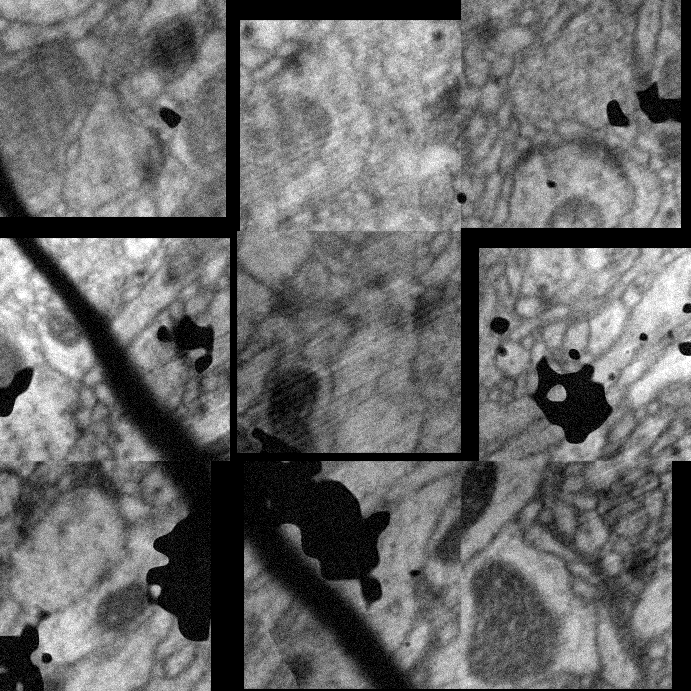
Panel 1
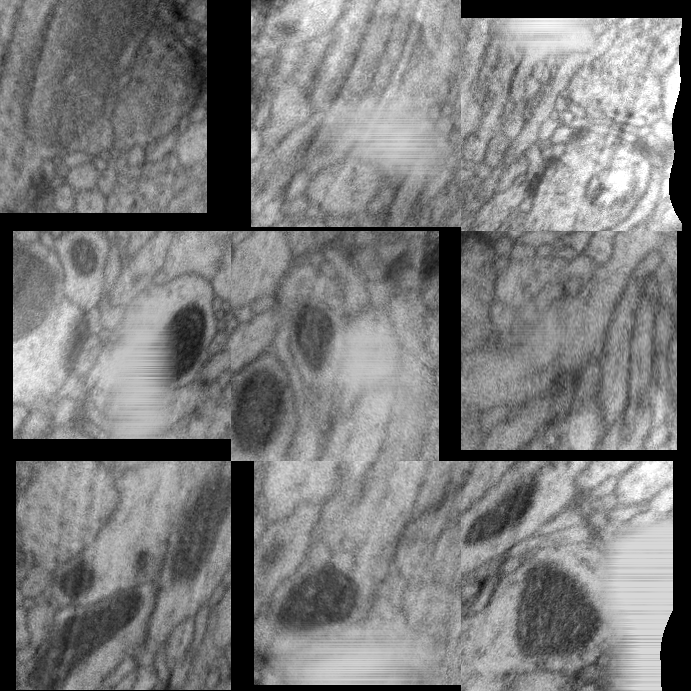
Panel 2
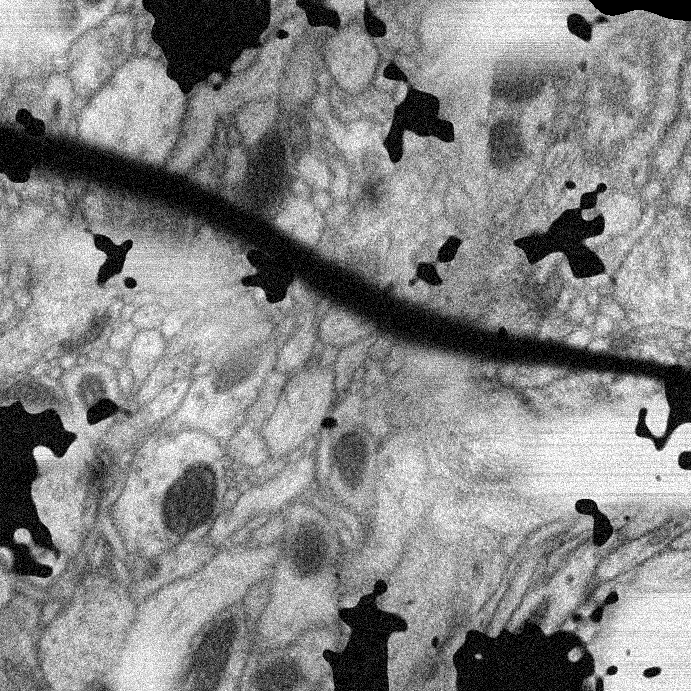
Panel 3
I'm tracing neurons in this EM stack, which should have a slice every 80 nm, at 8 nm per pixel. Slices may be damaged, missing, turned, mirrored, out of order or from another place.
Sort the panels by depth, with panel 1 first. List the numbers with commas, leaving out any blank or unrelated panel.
1, 2, 3

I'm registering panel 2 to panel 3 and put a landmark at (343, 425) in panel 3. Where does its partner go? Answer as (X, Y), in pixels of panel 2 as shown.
(304, 298)

